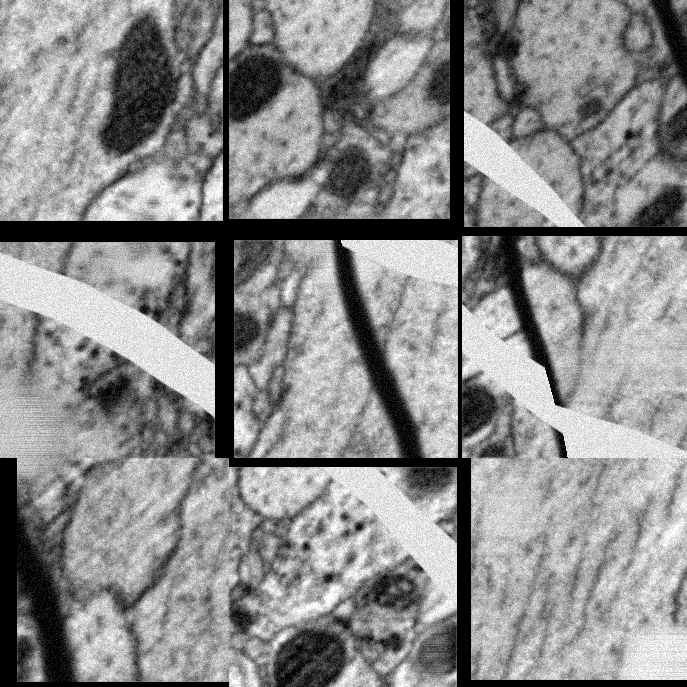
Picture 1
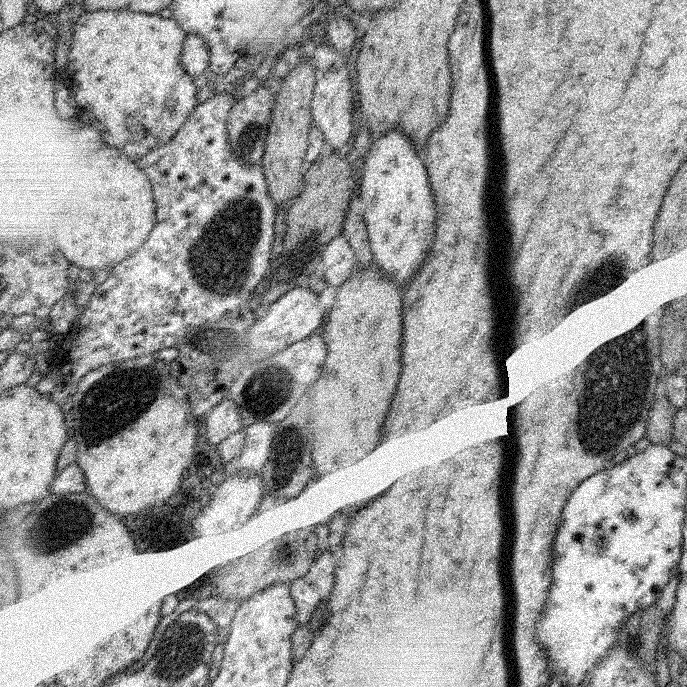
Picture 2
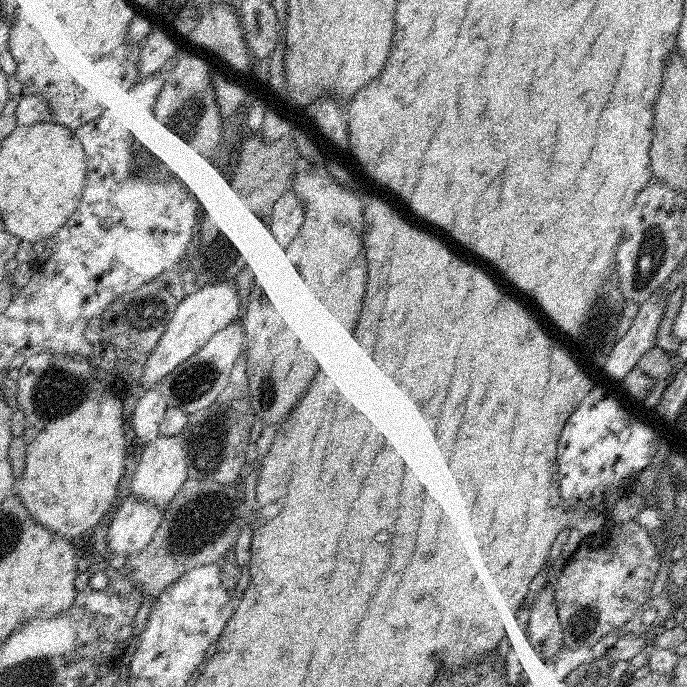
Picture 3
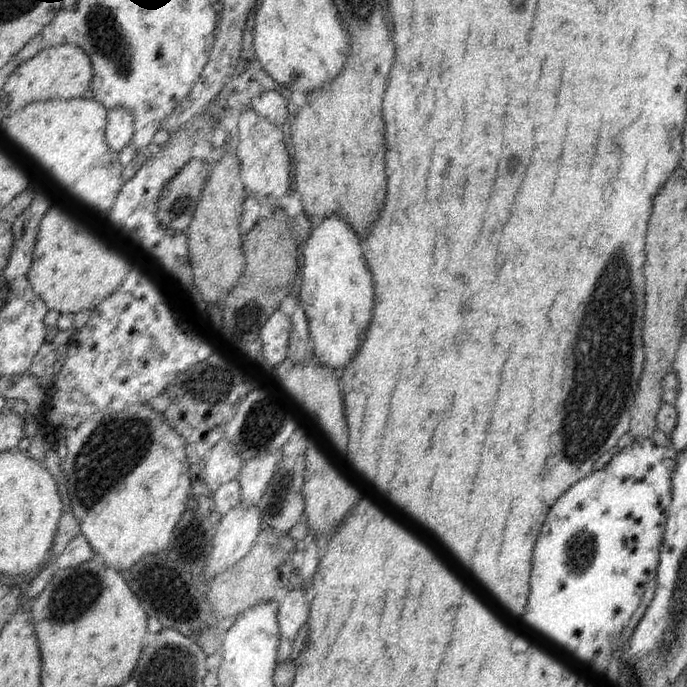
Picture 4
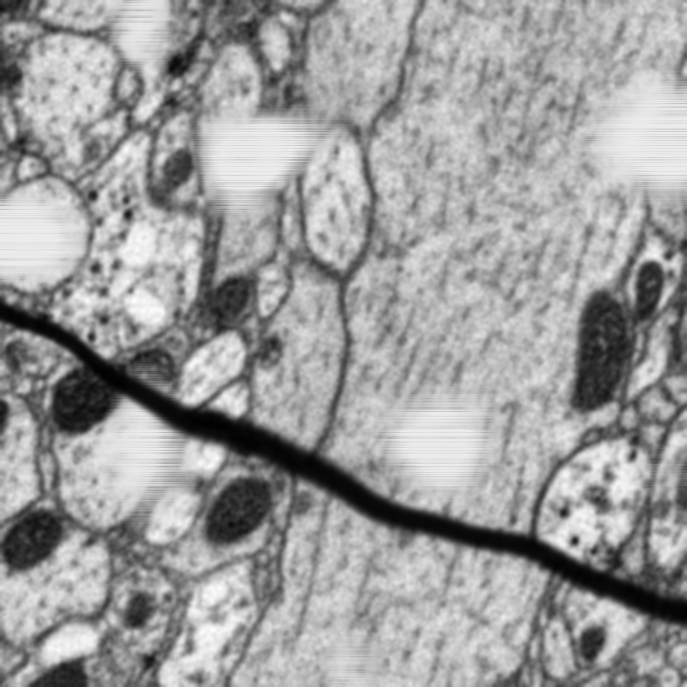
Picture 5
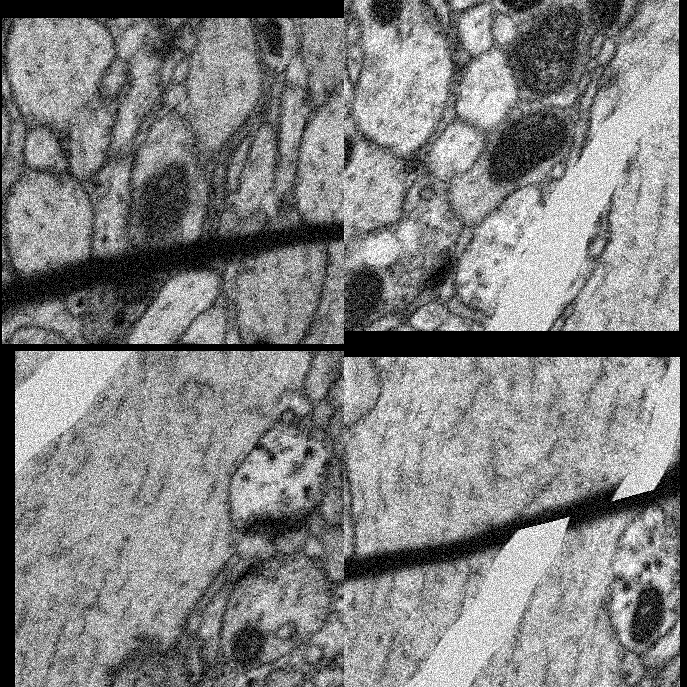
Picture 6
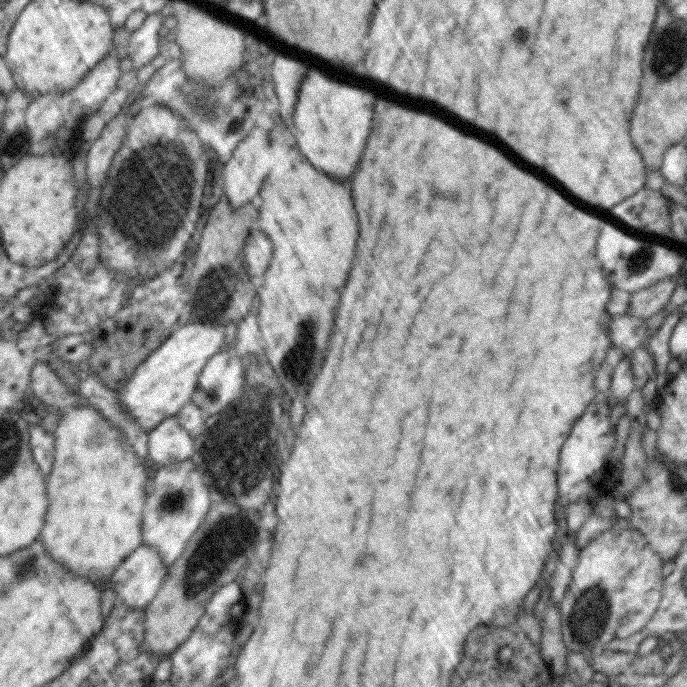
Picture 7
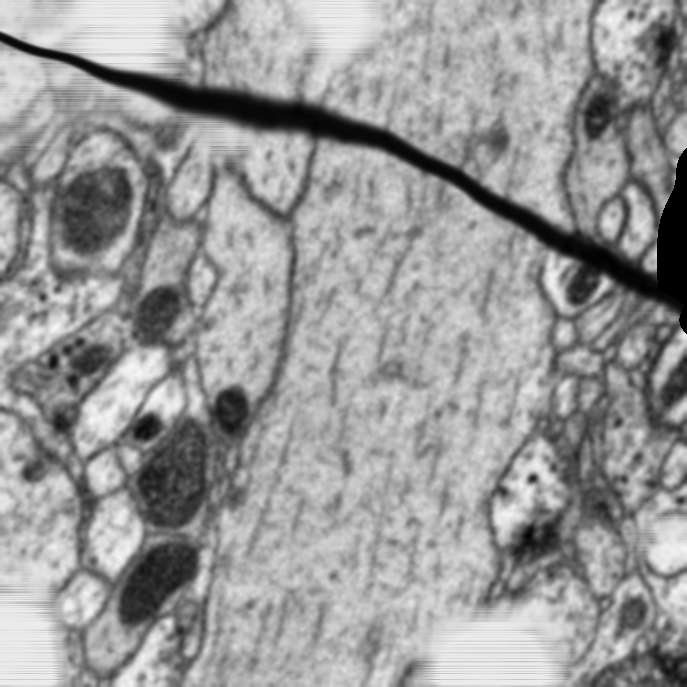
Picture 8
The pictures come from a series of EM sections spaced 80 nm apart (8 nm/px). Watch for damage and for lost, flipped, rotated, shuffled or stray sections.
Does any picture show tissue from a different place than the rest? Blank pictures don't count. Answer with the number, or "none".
none

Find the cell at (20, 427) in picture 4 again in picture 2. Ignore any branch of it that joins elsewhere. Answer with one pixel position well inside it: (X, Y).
(18, 369)

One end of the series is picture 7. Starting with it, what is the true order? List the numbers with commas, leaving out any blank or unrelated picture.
7, 8, 6, 3, 5, 1, 2, 4

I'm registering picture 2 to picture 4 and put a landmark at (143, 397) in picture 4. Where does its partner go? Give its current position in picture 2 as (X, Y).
(161, 346)

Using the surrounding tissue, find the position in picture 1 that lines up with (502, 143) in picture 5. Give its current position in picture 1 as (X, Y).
(525, 566)

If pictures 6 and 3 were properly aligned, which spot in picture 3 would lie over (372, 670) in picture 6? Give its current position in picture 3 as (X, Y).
(417, 320)

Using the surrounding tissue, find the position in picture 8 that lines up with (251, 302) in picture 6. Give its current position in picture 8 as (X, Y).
(217, 364)

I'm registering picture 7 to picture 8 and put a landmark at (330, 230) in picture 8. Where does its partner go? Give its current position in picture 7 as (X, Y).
(392, 203)

